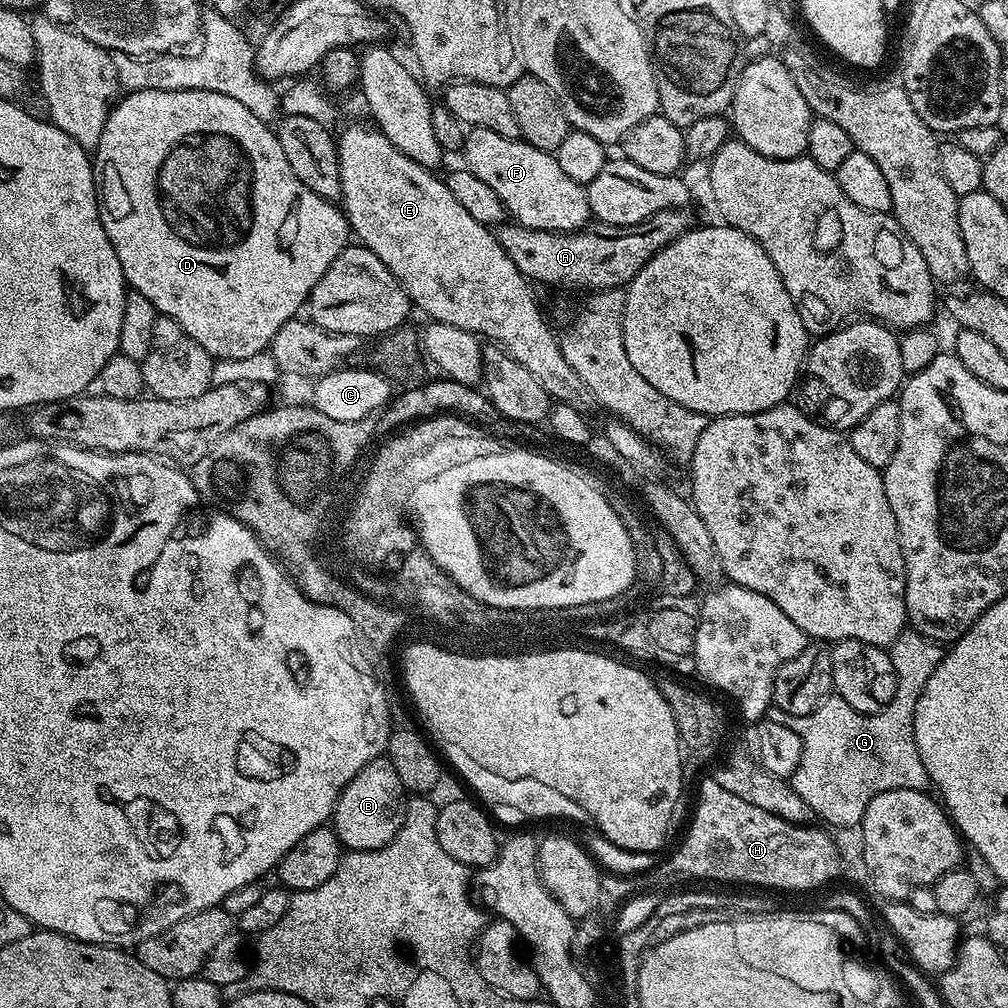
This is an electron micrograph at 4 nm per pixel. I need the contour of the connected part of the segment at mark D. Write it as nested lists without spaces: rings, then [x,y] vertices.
[[[142,90],[141,92],[129,92],[123,98],[125,100],[122,101],[123,99],[121,99],[108,114],[108,121],[102,130],[100,145],[94,150],[94,171],[96,174],[96,201],[100,207],[102,226],[114,246],[114,254],[118,254],[118,262],[122,266],[122,274],[127,287],[138,294],[146,294],[146,298],[150,298],[150,302],[159,315],[173,316],[182,326],[185,337],[205,348],[216,360],[250,358],[254,354],[265,351],[271,345],[274,334],[278,334],[281,326],[287,320],[293,319],[299,313],[296,312],[299,308],[301,311],[307,305],[308,296],[314,290],[314,286],[318,286],[322,274],[326,274],[326,270],[332,265],[334,258],[338,258],[340,252],[348,247],[350,243],[348,217],[333,201],[314,194],[314,190],[310,190],[310,186],[306,186],[297,178],[294,170],[290,170],[290,162],[286,162],[286,154],[282,154],[282,146],[278,142],[275,131],[265,121],[259,120],[254,114],[250,114],[250,110],[246,110],[246,106],[242,106],[242,102],[234,102],[234,98],[230,98],[226,94],[214,94],[210,90]]]

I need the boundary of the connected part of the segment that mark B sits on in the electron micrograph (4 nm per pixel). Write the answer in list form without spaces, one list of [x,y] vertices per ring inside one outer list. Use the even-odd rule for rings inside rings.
[[[386,758],[371,760],[361,772],[354,774],[351,782],[340,792],[336,807],[332,809],[330,824],[345,849],[354,852],[374,850],[386,846],[392,841],[394,834],[398,834],[404,821],[405,807],[406,789],[398,778],[398,770],[394,770],[394,766]]]

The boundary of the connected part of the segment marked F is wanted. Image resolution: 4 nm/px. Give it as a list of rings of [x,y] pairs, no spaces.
[[[472,128],[462,147],[463,167],[470,171],[504,203],[505,213],[515,223],[547,232],[574,232],[589,223],[588,193],[585,185],[574,182],[558,166],[555,155],[543,152],[523,140],[502,138],[494,130]]]

